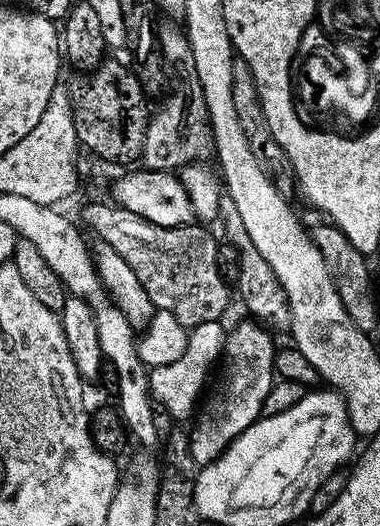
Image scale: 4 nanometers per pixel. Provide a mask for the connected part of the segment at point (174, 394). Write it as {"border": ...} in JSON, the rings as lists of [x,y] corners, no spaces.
{"border":[[[216,320],[206,321],[191,328],[184,347],[184,355],[180,355],[180,359],[175,359],[172,363],[155,365],[149,370],[151,398],[164,403],[164,407],[168,407],[168,411],[174,416],[175,422],[186,423],[186,420],[189,422],[203,400],[202,388],[210,377],[210,368],[214,364],[215,366],[219,364],[224,353],[227,330],[222,329],[222,325],[221,320]]]}

